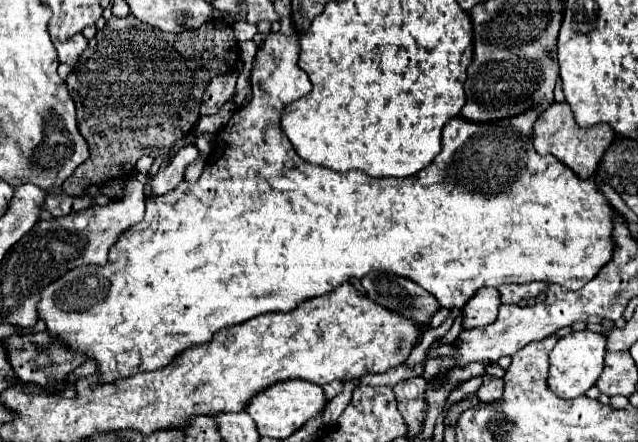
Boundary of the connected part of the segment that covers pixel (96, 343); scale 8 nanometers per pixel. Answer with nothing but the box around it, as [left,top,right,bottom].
[38,32,612,382]

